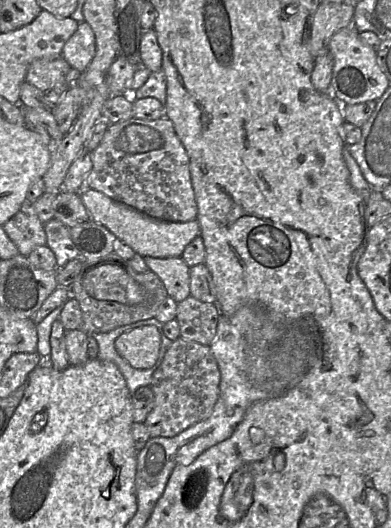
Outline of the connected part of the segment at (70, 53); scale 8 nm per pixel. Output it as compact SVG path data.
M82 21L75 33L65 43L62 57L73 69L83 73L93 60L95 53L94 32L86 21Z

